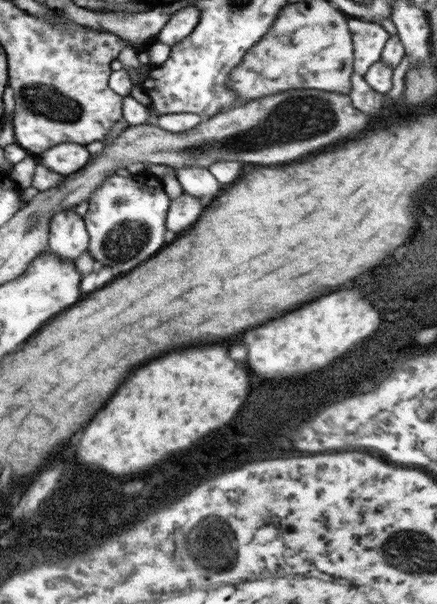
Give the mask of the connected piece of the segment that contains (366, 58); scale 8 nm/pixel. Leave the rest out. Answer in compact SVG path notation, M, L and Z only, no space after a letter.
M355 17L349 20L349 29L355 42L355 72L365 75L368 69L381 60L389 32L375 22L366 22Z

